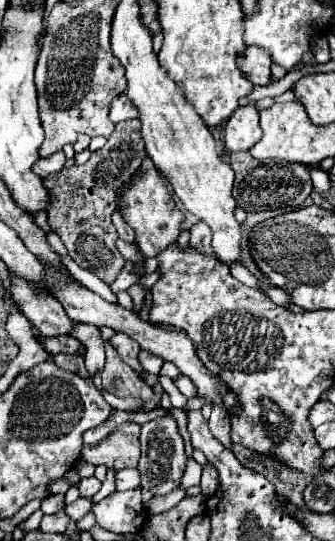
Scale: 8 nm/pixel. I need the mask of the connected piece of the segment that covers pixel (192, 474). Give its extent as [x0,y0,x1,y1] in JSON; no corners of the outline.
[180,459,202,489]

